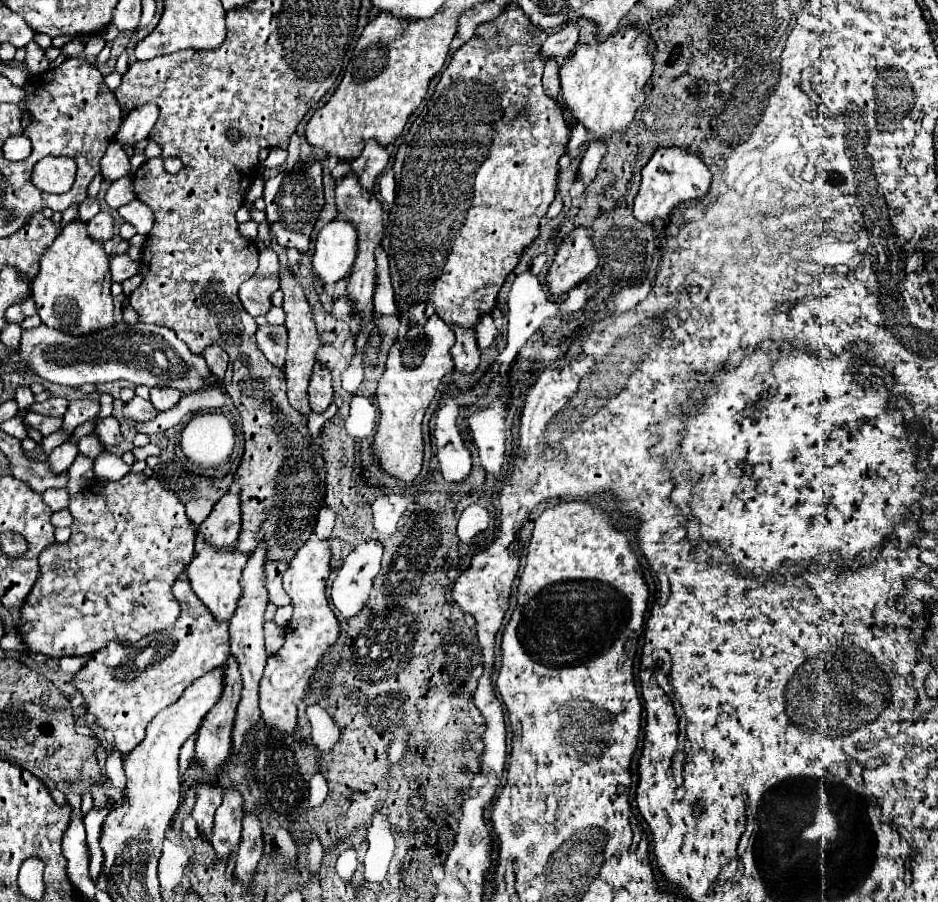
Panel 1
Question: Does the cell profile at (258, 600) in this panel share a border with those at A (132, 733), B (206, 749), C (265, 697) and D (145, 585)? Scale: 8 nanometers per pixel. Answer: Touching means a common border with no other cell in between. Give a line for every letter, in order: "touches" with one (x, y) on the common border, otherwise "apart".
A: touches (229, 638)
B: touches (240, 697)
C: touches (258, 687)
D: apart

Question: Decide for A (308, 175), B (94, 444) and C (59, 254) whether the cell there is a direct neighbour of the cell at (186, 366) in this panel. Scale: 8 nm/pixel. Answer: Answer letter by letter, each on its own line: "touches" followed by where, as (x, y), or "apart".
A: apart
B: apart
C: touches (72, 333)

